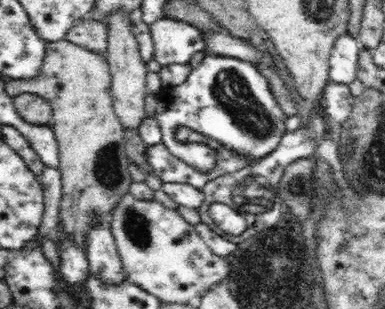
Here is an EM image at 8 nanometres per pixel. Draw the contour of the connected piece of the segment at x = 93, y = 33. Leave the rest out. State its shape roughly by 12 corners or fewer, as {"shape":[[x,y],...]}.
{"shape":[[79,19],[65,39],[107,56],[108,29],[96,19]]}

